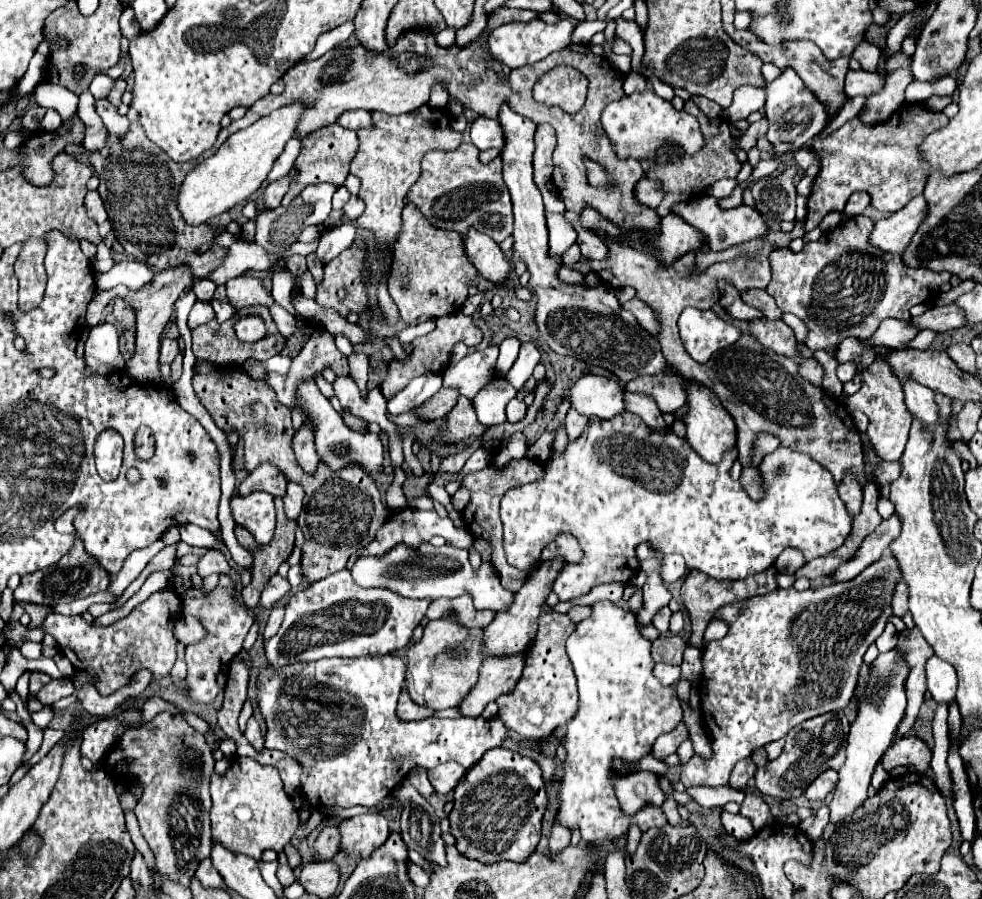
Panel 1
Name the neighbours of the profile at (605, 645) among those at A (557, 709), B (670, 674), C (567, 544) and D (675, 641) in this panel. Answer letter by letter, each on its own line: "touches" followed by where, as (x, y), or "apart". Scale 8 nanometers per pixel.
A: touches (573, 673)
B: touches (660, 679)
C: apart
D: touches (651, 653)

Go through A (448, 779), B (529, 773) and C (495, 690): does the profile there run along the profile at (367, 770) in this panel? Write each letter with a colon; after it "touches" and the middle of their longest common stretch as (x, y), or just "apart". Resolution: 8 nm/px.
A: touches (448, 761)
B: touches (483, 754)
C: touches (472, 716)

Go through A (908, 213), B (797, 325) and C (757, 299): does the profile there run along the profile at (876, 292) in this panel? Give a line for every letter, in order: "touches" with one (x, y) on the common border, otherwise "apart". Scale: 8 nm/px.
A: touches (880, 247)
B: touches (802, 322)
C: touches (774, 301)

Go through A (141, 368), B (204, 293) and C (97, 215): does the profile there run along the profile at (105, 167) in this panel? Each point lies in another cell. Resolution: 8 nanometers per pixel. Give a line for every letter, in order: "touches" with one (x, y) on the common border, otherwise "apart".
A: touches (178, 267)
B: touches (201, 278)
C: touches (103, 203)

